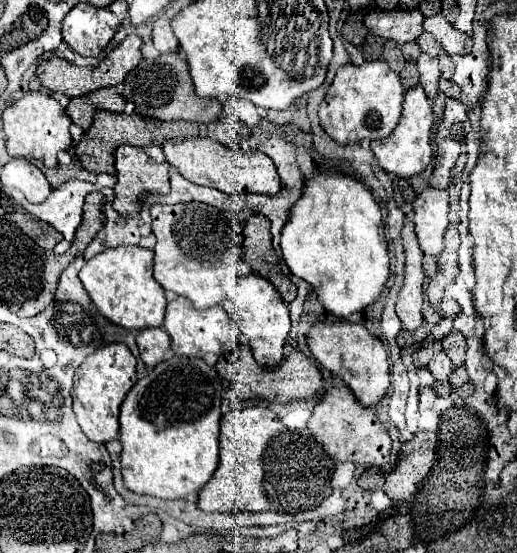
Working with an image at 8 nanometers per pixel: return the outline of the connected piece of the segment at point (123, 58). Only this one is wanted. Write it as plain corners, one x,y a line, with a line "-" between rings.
127,36
117,48
113,48
97,66
75,66
71,62
67,62
65,58
51,58
51,60
43,60
39,66
37,66
37,76
41,80
41,84
45,88
49,88
51,92
61,92
65,96
83,96
83,94
89,94
97,88
107,88
107,86
115,86
119,84
125,74
135,68
141,60
141,44
143,40
139,36

